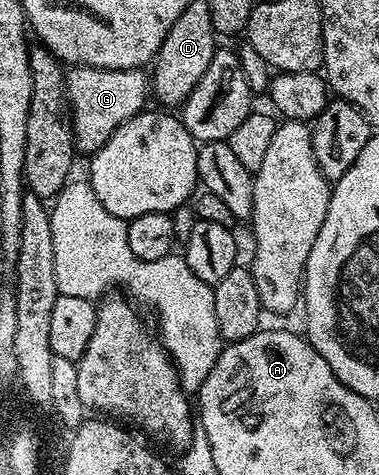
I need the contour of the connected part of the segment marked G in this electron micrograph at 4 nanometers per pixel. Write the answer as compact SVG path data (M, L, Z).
M71 66L63 78L63 90L69 105L71 130L75 133L75 146L80 153L93 154L129 118L148 107L147 96L152 95L148 73L143 68L109 70L93 66Z

